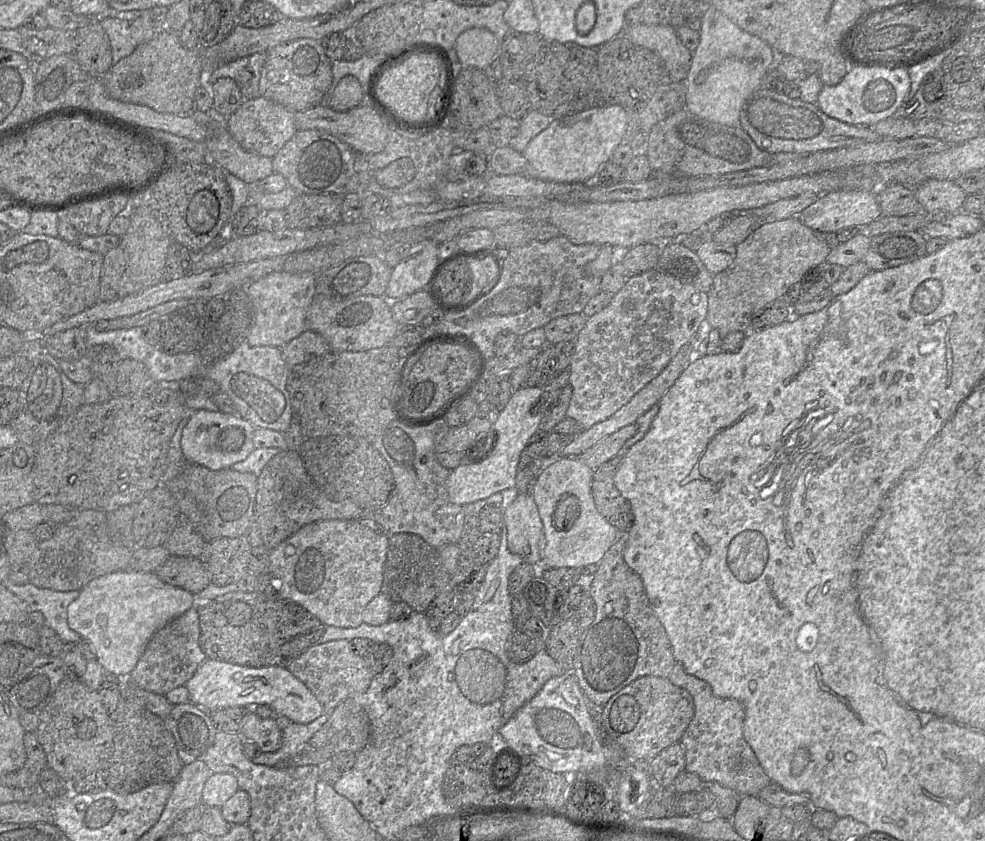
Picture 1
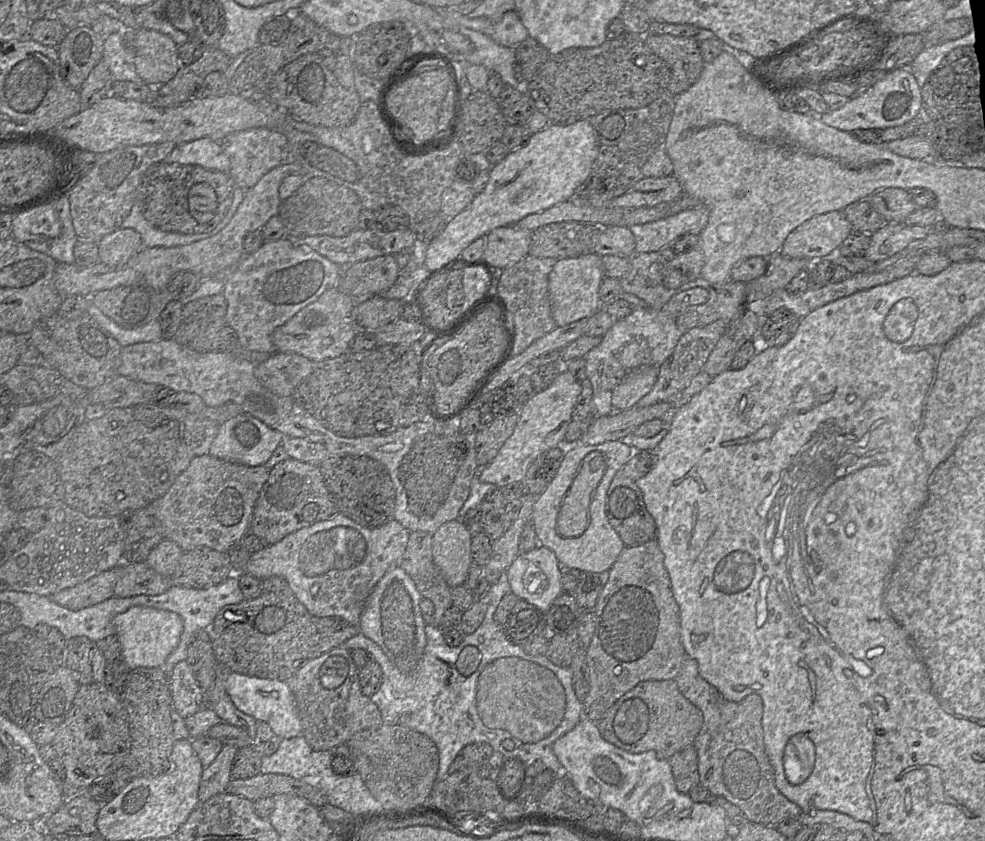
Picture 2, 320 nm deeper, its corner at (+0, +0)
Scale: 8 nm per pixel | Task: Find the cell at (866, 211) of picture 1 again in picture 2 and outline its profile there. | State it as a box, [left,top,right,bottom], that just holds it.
[780,211,852,259]

